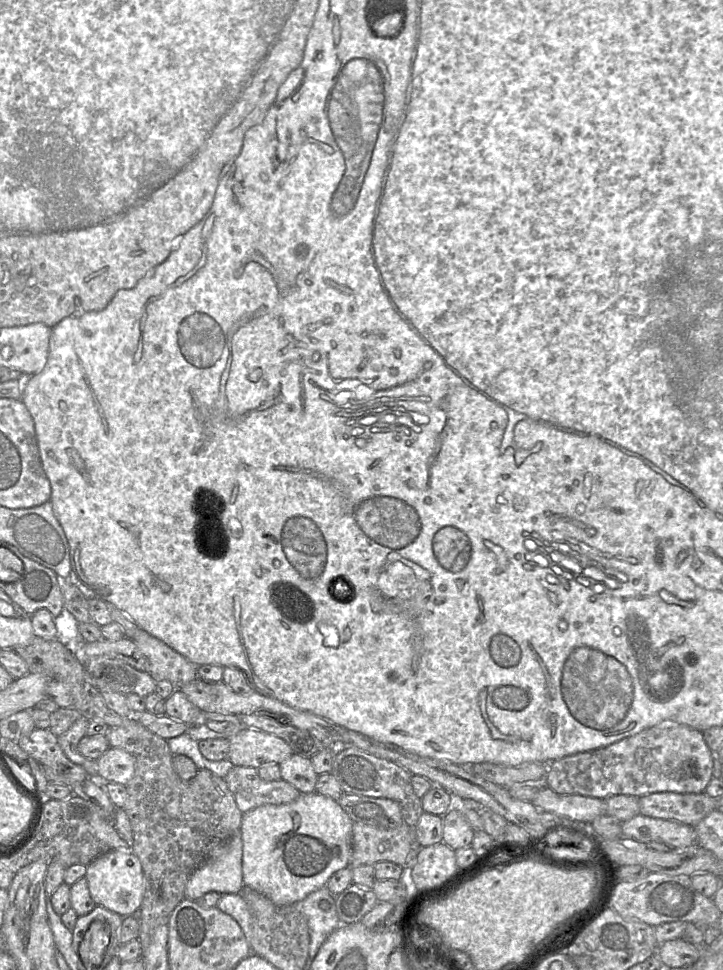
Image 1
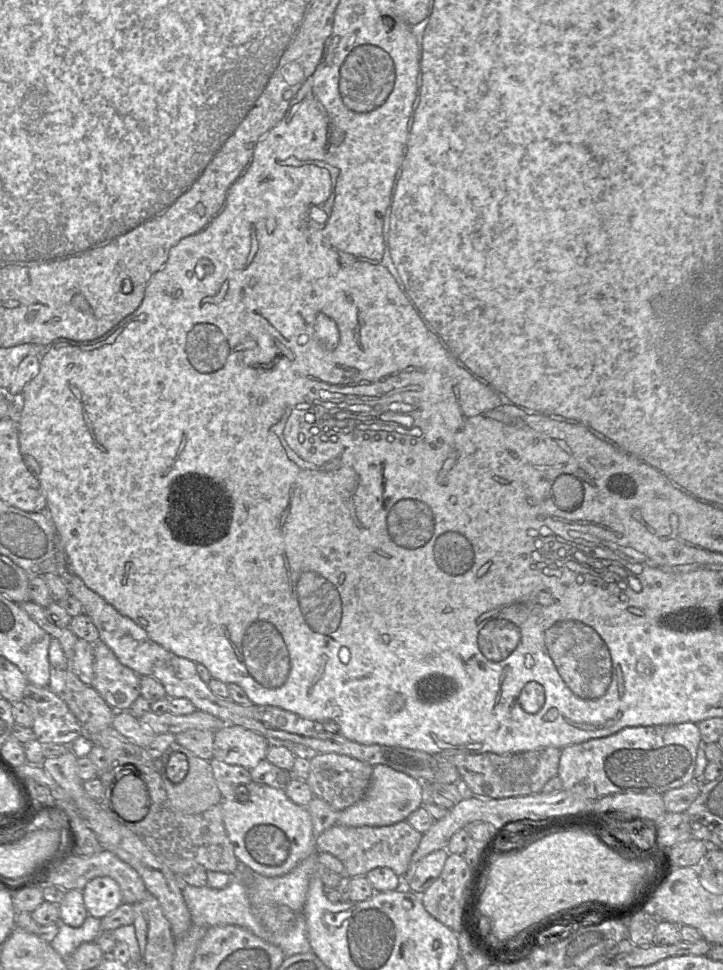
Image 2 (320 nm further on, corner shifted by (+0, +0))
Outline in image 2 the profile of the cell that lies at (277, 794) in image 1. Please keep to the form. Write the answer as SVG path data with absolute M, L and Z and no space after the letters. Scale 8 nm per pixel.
M214 757L209 762L222 799L234 800L236 788L252 782L250 770L243 766L227 764Z

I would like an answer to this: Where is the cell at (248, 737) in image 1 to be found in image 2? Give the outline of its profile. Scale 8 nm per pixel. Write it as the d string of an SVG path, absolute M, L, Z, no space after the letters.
M225 725L214 732L213 757L249 770L266 759L268 739L240 725Z

